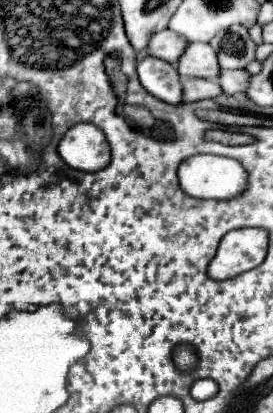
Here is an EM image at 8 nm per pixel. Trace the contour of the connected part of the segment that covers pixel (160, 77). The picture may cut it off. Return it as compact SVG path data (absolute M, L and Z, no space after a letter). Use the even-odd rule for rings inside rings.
M146 57L138 63L138 75L142 87L156 99L164 99L170 105L182 103L180 75L168 61Z

